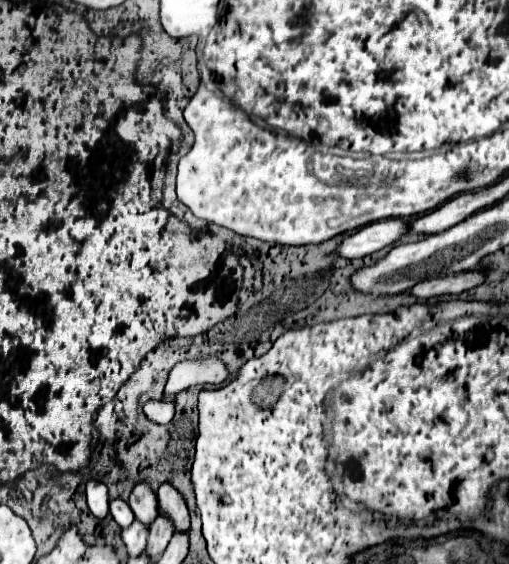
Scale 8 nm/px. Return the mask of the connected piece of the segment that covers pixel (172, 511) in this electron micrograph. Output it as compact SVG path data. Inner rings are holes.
M163 482L157 490L159 494L159 512L165 512L173 522L177 530L189 528L189 510L183 494L169 482Z

